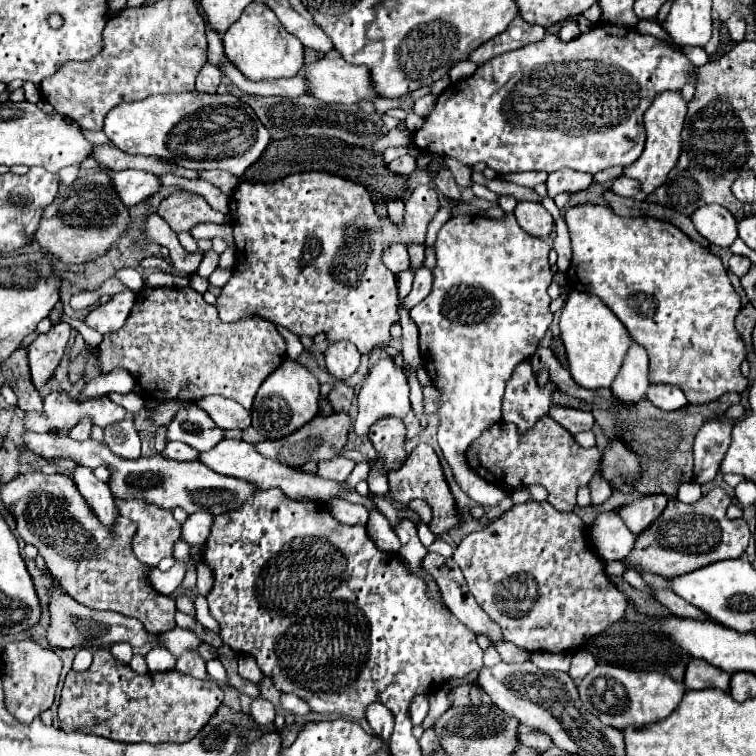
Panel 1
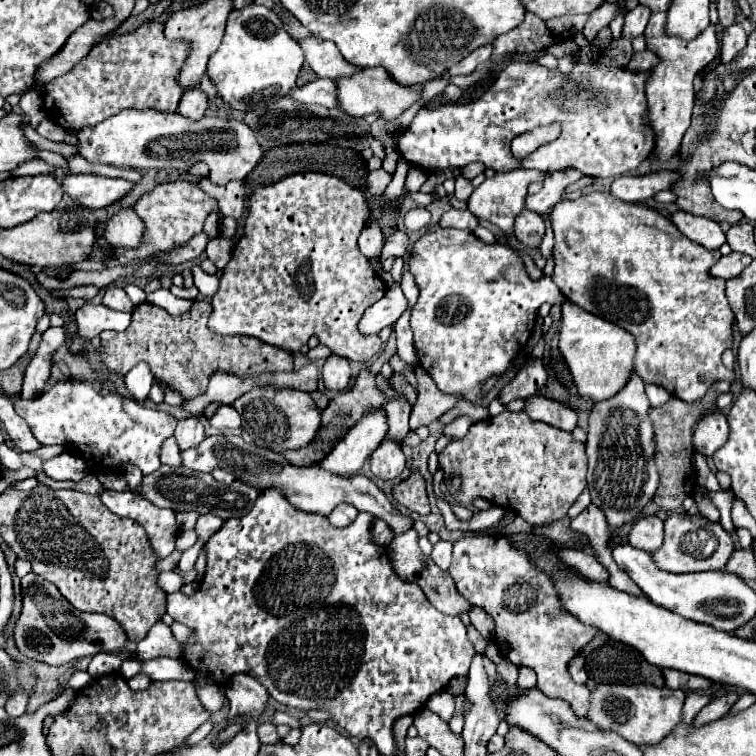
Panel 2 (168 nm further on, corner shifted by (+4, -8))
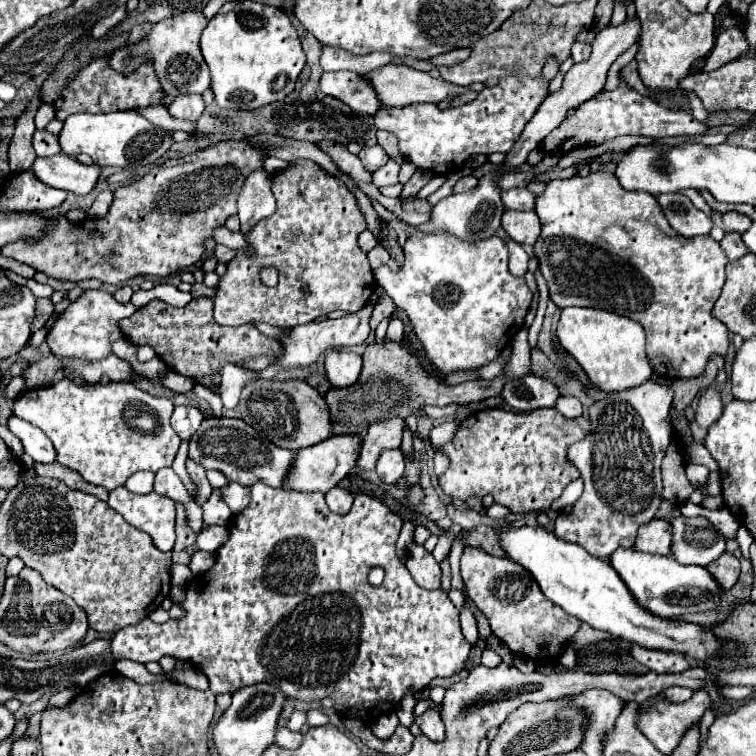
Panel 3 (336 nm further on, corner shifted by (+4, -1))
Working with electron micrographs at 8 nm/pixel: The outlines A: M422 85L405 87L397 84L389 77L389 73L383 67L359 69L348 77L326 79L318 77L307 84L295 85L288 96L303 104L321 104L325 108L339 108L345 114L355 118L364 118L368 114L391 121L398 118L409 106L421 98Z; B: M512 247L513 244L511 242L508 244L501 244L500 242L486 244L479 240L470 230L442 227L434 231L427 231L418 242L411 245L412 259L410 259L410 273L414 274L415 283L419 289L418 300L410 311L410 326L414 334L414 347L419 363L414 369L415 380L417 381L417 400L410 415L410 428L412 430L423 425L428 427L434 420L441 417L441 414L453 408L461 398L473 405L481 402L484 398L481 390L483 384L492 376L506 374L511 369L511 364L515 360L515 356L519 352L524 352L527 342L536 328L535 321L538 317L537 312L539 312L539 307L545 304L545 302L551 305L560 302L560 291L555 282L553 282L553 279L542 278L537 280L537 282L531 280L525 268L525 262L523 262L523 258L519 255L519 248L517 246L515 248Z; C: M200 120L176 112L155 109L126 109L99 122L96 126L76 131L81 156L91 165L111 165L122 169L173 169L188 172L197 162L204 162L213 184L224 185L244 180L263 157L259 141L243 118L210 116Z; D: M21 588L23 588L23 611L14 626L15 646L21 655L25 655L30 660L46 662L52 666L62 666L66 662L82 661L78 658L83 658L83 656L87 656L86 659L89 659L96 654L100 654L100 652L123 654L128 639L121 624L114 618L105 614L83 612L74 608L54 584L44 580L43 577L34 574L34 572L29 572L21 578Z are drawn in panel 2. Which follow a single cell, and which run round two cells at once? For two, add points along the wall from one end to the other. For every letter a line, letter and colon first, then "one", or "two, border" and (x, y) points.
A: two, border (333, 79), (332, 82), (335, 88), (338, 107)
B: two, border (418, 364), (439, 389), (444, 393), (456, 394), (460, 398)
C: one
D: one

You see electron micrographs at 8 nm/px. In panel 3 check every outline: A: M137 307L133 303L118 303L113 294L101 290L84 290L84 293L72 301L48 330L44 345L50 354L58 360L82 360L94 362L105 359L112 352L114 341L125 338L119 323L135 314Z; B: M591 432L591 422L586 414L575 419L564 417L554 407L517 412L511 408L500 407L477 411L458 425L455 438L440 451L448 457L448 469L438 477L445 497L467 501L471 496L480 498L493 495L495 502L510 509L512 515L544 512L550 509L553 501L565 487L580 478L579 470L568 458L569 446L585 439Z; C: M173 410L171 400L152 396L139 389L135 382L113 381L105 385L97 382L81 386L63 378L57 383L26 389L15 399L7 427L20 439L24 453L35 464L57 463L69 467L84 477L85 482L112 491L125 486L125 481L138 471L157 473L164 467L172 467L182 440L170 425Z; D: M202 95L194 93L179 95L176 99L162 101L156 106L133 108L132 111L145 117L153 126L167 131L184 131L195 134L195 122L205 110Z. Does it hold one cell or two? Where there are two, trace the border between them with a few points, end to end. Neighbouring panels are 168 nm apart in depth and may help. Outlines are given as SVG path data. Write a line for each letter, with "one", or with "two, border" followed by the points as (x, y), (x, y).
A: one
B: one
C: two, border (11, 412), (32, 423), (52, 442), (56, 450), (54, 462)
D: two, border (167, 103), (167, 111), (173, 117), (189, 120), (193, 123)

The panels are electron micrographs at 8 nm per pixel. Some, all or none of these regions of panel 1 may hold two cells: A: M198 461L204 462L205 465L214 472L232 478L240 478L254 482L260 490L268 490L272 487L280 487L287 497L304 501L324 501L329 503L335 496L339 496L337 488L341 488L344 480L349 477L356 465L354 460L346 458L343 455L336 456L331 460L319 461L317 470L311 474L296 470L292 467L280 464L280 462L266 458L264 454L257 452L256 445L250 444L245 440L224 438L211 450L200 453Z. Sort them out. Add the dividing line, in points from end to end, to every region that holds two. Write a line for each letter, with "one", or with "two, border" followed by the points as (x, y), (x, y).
A: two, border (313, 473), (318, 477), (336, 480), (342, 484)

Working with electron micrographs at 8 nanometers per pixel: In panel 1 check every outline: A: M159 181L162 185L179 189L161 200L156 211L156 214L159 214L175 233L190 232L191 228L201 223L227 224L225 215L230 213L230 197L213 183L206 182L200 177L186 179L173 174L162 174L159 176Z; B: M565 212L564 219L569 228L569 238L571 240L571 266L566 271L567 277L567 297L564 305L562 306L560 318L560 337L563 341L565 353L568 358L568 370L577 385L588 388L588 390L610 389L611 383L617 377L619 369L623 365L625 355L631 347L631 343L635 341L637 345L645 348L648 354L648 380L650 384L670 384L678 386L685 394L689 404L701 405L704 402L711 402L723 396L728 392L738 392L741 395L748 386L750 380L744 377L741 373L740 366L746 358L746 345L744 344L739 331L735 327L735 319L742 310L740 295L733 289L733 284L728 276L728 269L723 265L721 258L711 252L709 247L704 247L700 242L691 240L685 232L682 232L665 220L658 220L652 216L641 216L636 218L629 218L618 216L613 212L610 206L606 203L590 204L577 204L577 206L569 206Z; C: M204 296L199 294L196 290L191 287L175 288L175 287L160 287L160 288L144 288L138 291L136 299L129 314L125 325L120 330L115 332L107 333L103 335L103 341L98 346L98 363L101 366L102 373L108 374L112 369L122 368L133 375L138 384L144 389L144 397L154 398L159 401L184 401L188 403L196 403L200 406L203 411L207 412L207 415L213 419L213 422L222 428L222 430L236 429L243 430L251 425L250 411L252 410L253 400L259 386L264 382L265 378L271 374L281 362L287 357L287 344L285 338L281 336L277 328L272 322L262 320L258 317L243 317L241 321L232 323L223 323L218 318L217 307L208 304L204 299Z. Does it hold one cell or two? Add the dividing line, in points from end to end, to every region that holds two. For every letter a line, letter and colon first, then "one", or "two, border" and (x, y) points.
A: two, border (179, 189), (182, 188), (198, 193), (224, 215)
B: two, border (569, 290), (574, 289), (593, 293), (620, 321), (634, 340)
C: two, border (196, 403), (204, 395), (217, 394), (234, 399), (249, 411)

